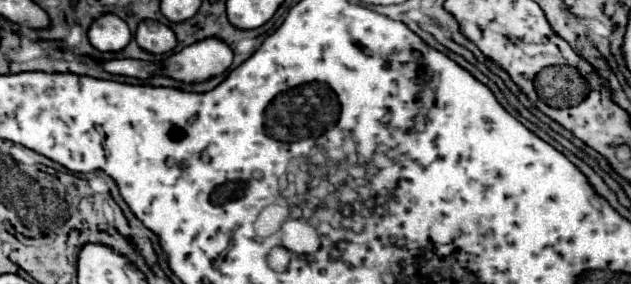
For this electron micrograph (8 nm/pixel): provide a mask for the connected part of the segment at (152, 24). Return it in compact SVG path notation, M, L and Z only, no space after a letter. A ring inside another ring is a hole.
M142 21L136 31L136 41L144 51L154 55L168 53L176 47L174 31L158 21Z

